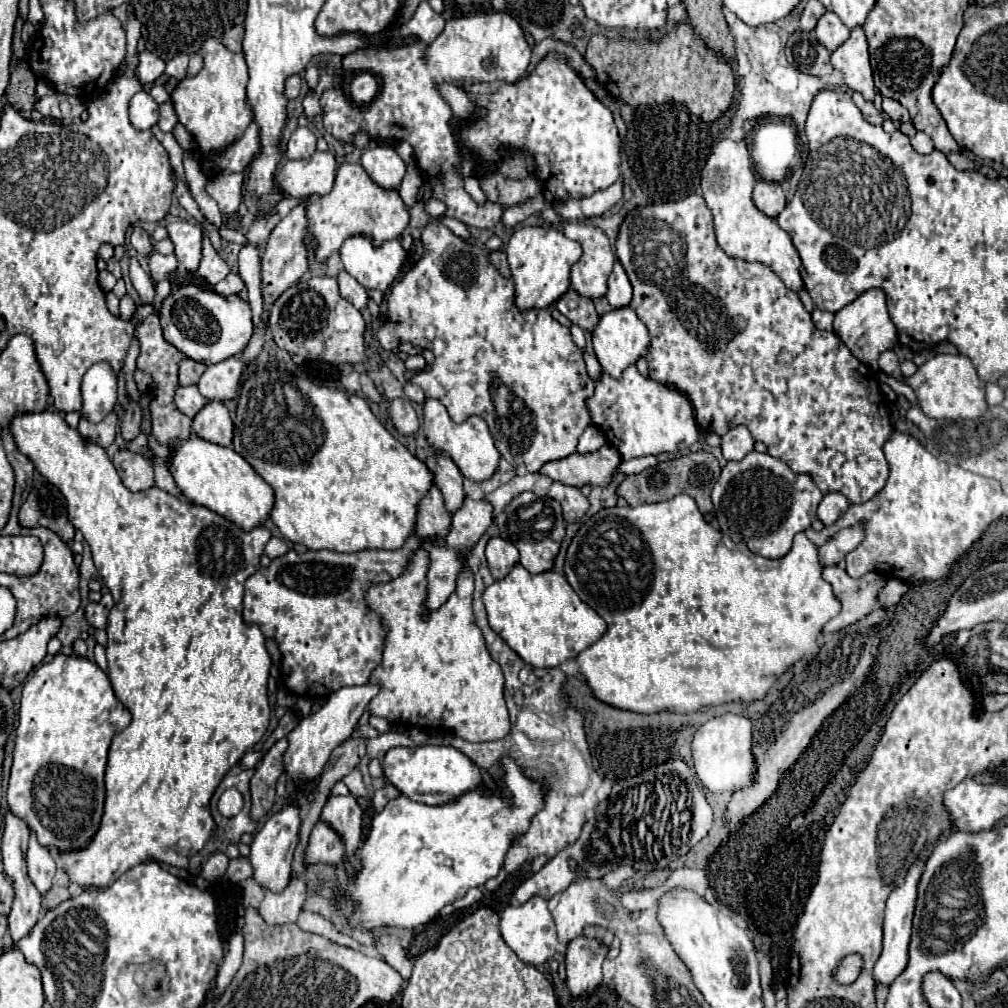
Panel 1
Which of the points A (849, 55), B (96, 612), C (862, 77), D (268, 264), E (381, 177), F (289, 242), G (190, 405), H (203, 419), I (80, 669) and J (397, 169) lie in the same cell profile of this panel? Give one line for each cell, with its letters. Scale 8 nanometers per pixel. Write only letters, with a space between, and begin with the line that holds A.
A C
B
D F
E J
G
H
I

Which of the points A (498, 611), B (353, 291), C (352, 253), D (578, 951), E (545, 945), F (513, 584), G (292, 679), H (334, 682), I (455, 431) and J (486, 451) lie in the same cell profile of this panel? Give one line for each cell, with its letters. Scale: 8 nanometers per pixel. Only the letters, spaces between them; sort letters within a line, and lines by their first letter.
A F
B
C
D
E
G H
I J

